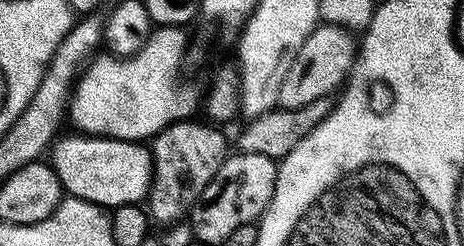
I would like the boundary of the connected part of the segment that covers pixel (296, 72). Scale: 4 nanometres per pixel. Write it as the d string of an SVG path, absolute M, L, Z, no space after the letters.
M319 23L317 28L304 38L304 46L296 54L296 62L288 69L284 83L280 86L277 107L299 108L308 106L308 102L316 102L316 98L337 93L345 85L354 62L358 58L359 41L354 40L355 33L349 28L341 28L335 24Z

